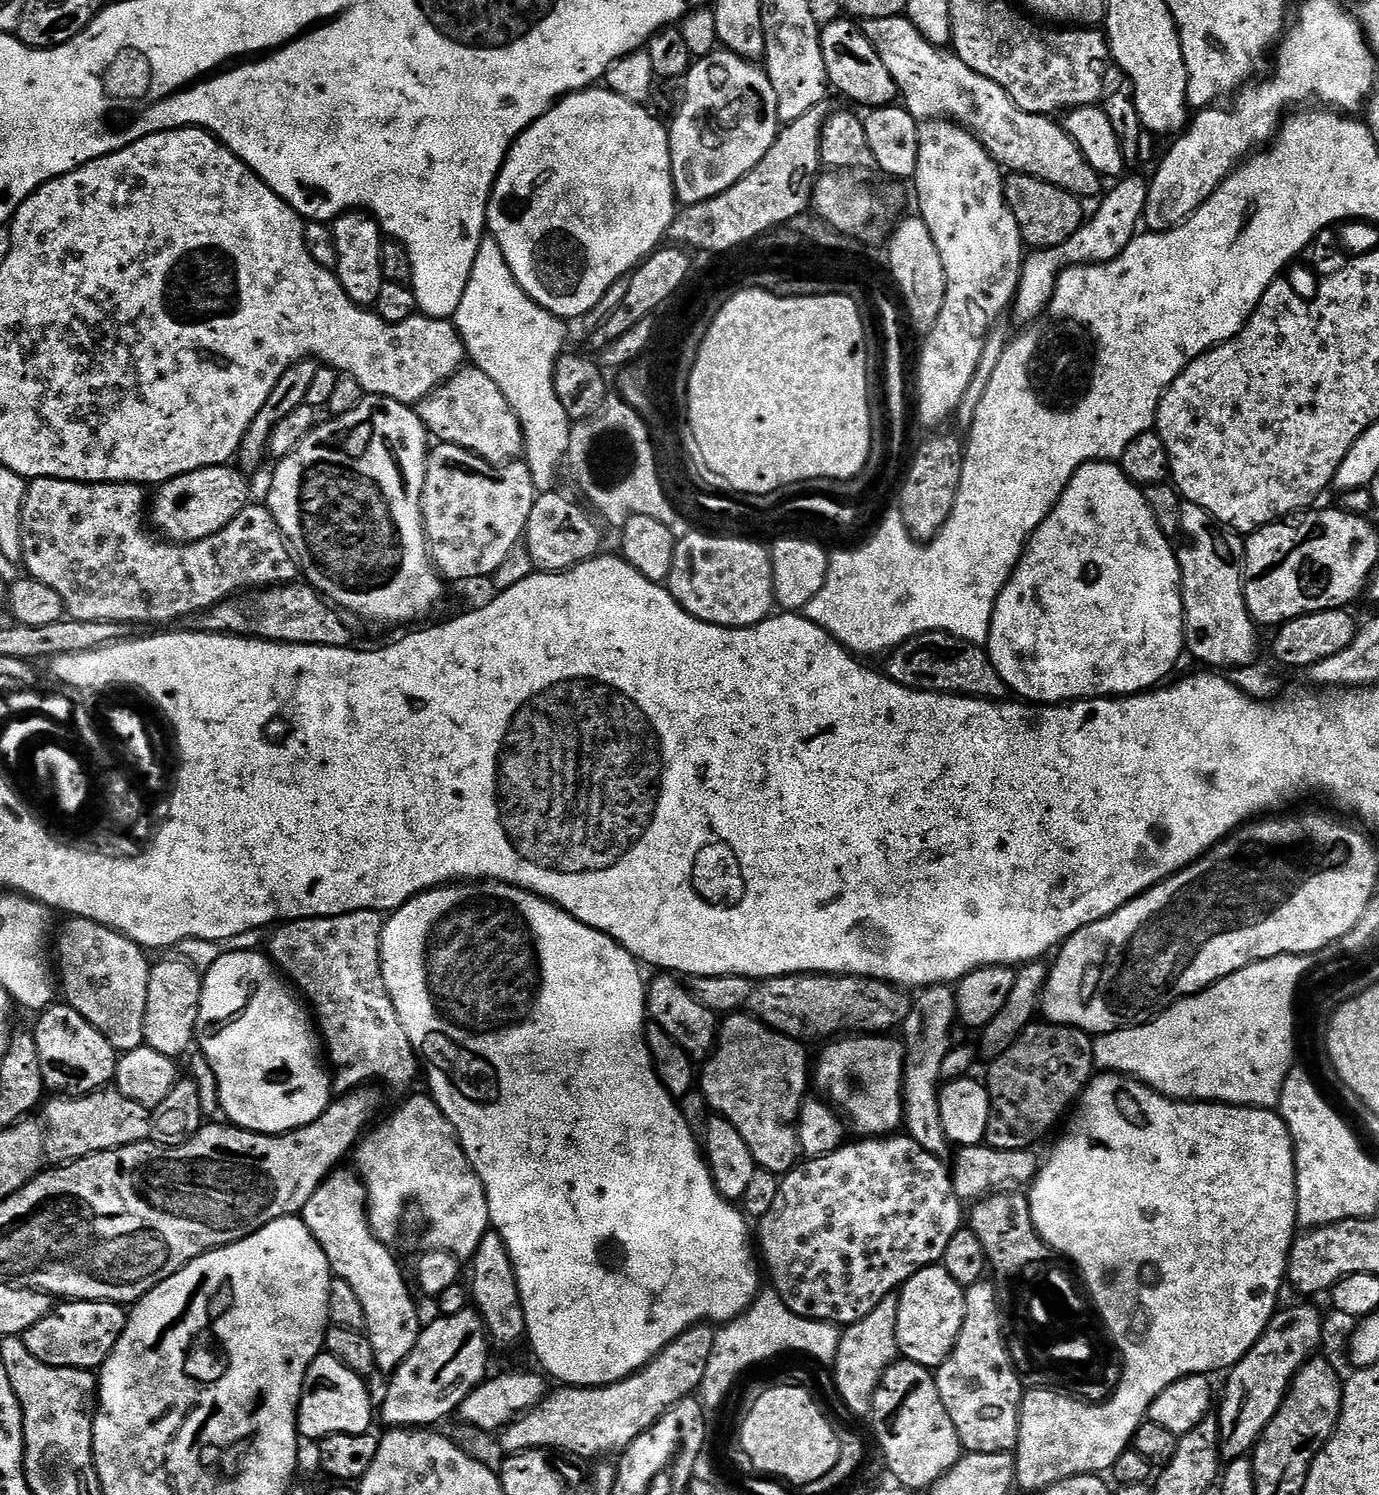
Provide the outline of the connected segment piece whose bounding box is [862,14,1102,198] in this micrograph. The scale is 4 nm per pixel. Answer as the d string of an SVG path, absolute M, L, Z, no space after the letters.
M907 15L866 20L863 21L862 27L866 38L870 38L874 50L878 50L878 58L882 58L886 70L890 70L890 78L894 78L897 93L902 97L903 107L907 108L908 113L917 122L937 118L951 120L971 132L979 140L980 145L988 149L1001 169L1012 174L1021 172L1027 176L1045 180L1081 198L1101 195L1100 173L1094 171L1090 162L1086 162L1082 150L1078 150L1076 143L1057 121L1056 124L1052 121L1055 119L1051 115L1039 116L1022 110L1014 102L1014 98L1010 98L1010 94L1006 94L1006 90L998 86L998 82L990 82L990 78L982 78L982 74L970 70L970 66L966 66L966 62L962 62L962 58L958 58L955 51L945 50L929 40L924 40L919 30L909 22Z

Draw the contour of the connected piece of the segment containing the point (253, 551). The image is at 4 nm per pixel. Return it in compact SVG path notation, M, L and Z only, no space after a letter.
M54 478L33 480L27 485L20 518L22 568L28 571L25 573L31 579L42 582L45 586L50 586L50 590L57 592L58 598L62 598L64 603L65 613L71 619L82 622L118 621L119 624L133 626L139 626L142 622L164 624L170 620L181 619L180 621L183 621L185 618L193 616L195 612L205 612L207 608L213 608L218 602L228 600L231 596L245 590L259 590L271 588L277 584L290 584L297 579L298 565L295 555L267 506L244 508L242 514L238 514L238 518L234 518L234 522L230 522L222 530L218 530L218 534L214 534L210 538L202 538L193 544L173 544L171 542L155 544L152 541L153 533L146 527L146 492L145 496L144 492L145 489L138 484L80 484L77 480L55 480Z

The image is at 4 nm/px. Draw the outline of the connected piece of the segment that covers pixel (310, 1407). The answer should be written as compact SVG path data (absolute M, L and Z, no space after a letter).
M321 1352L306 1370L296 1428L305 1441L319 1442L334 1434L362 1434L373 1426L374 1404L365 1377L354 1374L350 1366L342 1366L329 1352Z

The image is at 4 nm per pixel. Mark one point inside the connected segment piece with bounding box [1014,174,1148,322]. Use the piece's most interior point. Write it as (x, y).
(1104, 235)

